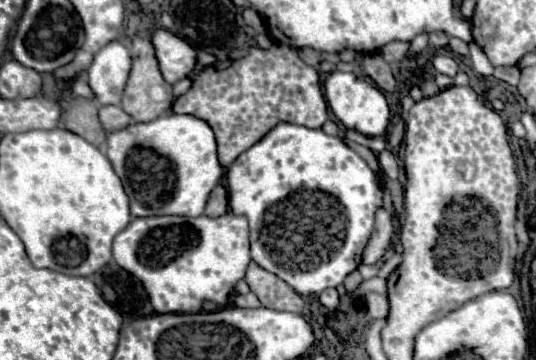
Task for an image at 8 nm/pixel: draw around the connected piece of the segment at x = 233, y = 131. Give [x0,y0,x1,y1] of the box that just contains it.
[173,44,327,168]

